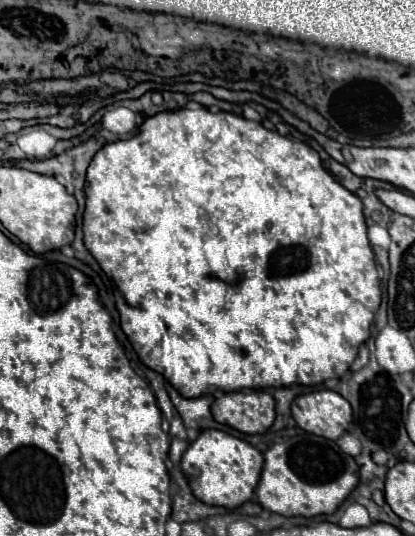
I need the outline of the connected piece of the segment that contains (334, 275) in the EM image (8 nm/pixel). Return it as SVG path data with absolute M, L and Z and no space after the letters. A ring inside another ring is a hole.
M186 105L176 111L162 111L148 117L140 131L130 139L106 143L90 161L86 173L86 207L82 217L84 245L100 263L104 273L112 277L131 306L140 311L122 311L120 325L128 335L134 351L142 359L142 353L162 353L166 365L154 365L184 397L200 397L214 391L238 391L258 387L284 387L284 385L318 385L332 377L342 377L354 357L360 343L370 337L370 323L380 307L380 287L376 273L376 259L366 237L366 221L362 213L362 201L346 187L342 187L324 167L320 155L306 143L290 141L262 123L244 119L234 113L210 113L202 105ZM166 353L202 353L202 361L166 359Z

